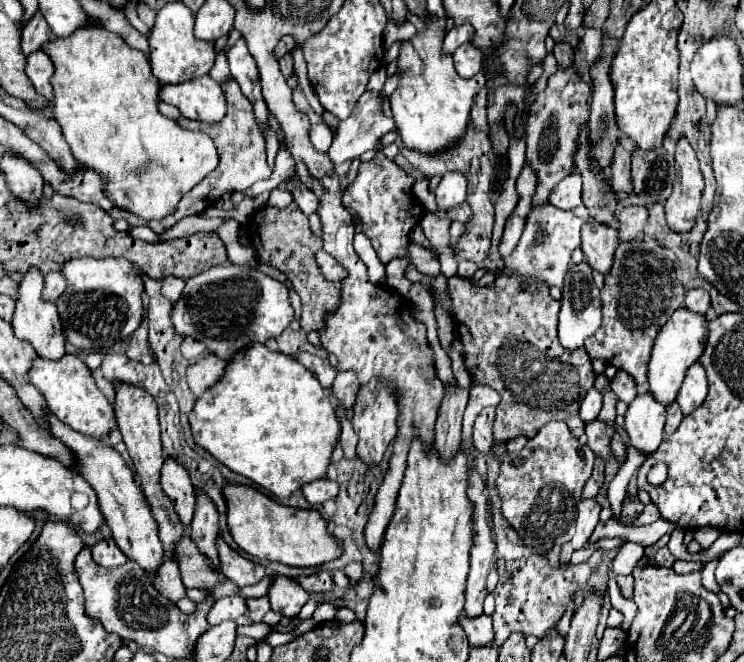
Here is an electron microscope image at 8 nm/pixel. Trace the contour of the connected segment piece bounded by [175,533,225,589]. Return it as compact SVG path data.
M185 533L175 547L179 569L183 571L183 583L187 589L213 589L223 583L223 575L211 571L209 561L199 553L197 545L191 541L189 533Z

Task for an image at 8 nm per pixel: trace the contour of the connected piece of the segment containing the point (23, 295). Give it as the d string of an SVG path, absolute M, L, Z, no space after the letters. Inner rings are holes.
M31 269L29 273L23 275L23 281L19 283L19 301L15 307L13 331L15 331L17 339L25 339L27 343L31 343L39 357L57 361L57 359L61 359L61 355L65 355L63 327L61 327L61 319L59 319L55 303L51 303L51 301L45 303L41 299L41 291L43 291L43 275L37 269Z

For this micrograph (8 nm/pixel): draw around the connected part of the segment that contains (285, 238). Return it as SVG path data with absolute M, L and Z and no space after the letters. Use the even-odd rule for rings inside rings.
M295 203L285 209L265 207L251 217L249 231L259 261L283 271L291 281L293 289L299 293L303 303L301 329L307 333L321 333L321 327L325 327L325 315L329 315L329 311L337 311L337 303L341 303L341 283L327 281L315 263L315 253L321 249L321 237L315 237L309 229L307 215L301 213Z

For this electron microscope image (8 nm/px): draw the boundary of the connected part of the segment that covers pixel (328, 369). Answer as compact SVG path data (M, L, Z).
M299 353L297 361L303 363L305 369L313 371L323 387L331 387L333 385L333 379L335 379L337 371L331 367L331 363L327 359L319 359L319 357L311 355L311 353Z

